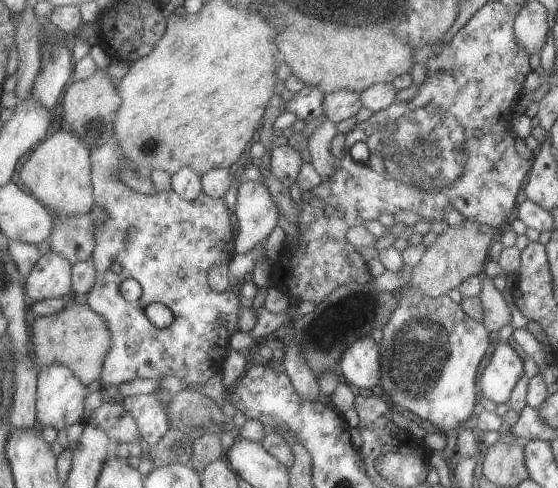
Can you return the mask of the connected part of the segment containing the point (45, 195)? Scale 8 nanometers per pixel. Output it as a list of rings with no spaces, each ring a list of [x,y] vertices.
[[[68,127],[51,135],[35,149],[18,173],[20,180],[47,207],[59,215],[83,215],[95,206],[92,150]]]

